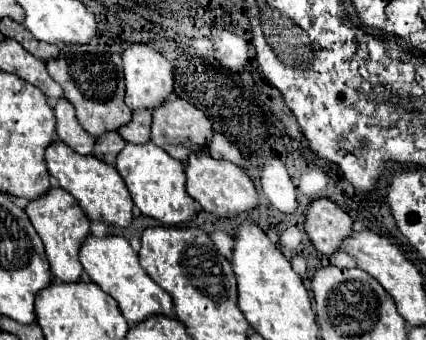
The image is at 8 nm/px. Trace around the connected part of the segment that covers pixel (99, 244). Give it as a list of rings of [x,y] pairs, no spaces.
[[[91,236],[83,242],[79,256],[89,280],[95,282],[105,294],[109,294],[119,304],[119,310],[127,322],[139,324],[145,318],[157,314],[173,316],[171,296],[149,278],[149,274],[139,264],[137,254],[123,236],[105,236],[105,238]]]

